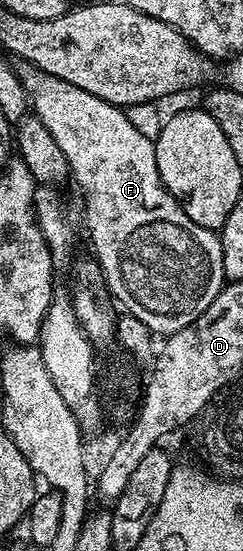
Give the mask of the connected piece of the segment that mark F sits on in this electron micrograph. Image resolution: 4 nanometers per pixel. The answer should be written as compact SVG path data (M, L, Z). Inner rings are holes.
M16 65L16 74L28 92L30 109L35 117L46 123L46 131L54 135L62 155L66 155L71 180L84 192L88 208L88 233L92 236L94 259L104 272L105 286L117 302L125 305L131 316L137 317L153 335L177 333L195 325L210 303L226 284L222 267L222 247L219 236L206 227L198 227L186 211L170 195L158 175L155 140L147 138L127 119L118 105L98 99L62 79L52 77L34 65Z

